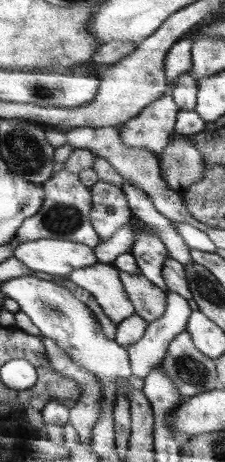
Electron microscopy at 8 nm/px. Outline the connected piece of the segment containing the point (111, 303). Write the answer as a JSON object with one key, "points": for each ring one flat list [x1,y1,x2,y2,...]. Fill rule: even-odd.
{"points":[[98,263,81,267,70,274,69,280,89,291,115,325,134,314,134,305,119,279,119,270,113,266]]}

